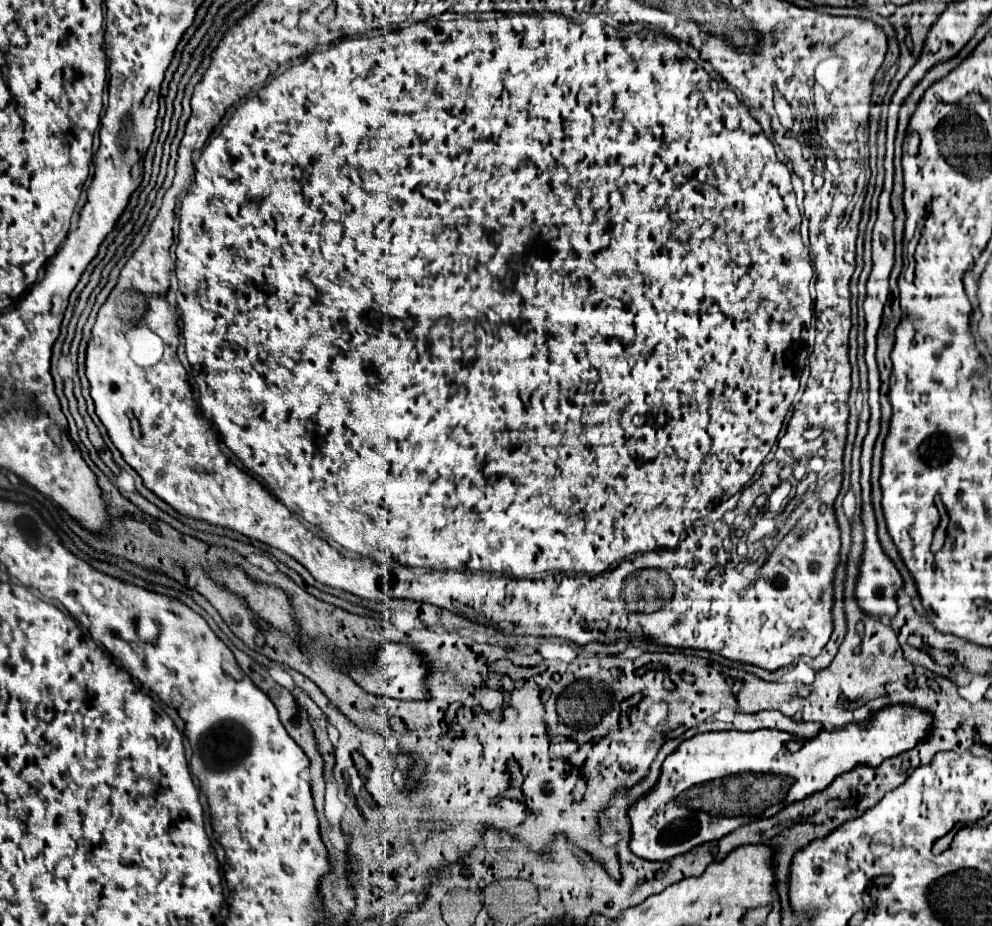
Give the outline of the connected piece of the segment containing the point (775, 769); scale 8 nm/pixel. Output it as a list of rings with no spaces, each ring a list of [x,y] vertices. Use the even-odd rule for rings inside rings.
[[[893,705],[881,709],[867,729],[859,729],[853,723],[847,729],[821,731],[813,739],[799,739],[777,729],[759,729],[753,733],[737,733],[737,731],[697,733],[695,737],[683,741],[673,753],[667,755],[655,787],[651,787],[641,799],[637,799],[627,809],[627,817],[631,823],[629,849],[637,857],[649,861],[667,861],[673,855],[685,853],[703,841],[719,839],[745,823],[775,815],[789,803],[805,799],[807,795],[825,789],[837,775],[851,771],[855,765],[877,767],[887,757],[899,755],[915,747],[917,741],[923,741],[927,737],[929,727],[931,717],[925,711],[907,705]],[[695,785],[703,785],[703,789],[687,791]]]

